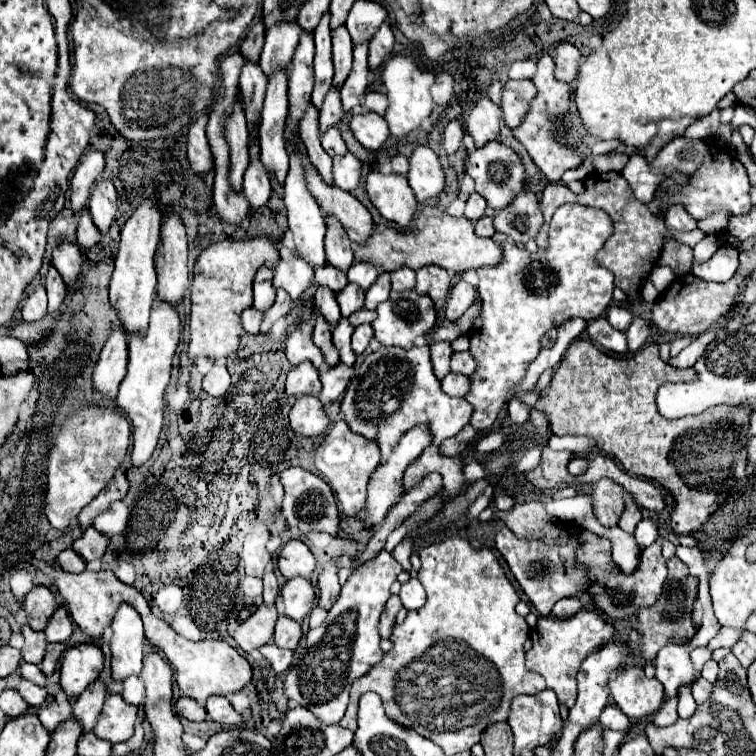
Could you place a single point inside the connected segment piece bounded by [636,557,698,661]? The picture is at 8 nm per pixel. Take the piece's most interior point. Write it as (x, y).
(670, 617)

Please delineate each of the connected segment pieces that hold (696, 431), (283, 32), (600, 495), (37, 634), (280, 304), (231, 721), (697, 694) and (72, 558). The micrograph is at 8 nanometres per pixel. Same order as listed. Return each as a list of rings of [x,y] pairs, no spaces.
[[[576,339],[562,357],[550,387],[540,395],[534,409],[546,413],[554,435],[588,435],[594,437],[598,449],[618,459],[626,473],[640,475],[660,483],[674,497],[674,511],[670,515],[672,529],[678,535],[696,533],[708,517],[728,499],[736,481],[748,479],[748,435],[750,413],[748,405],[740,407],[714,407],[700,415],[688,415],[684,419],[664,419],[656,409],[656,389],[665,382],[691,382],[696,377],[694,369],[676,369],[658,357],[658,345],[650,343],[638,353],[616,359],[598,351],[590,341]]]
[[[294,21],[274,25],[266,33],[266,43],[264,43],[262,57],[260,57],[260,69],[264,71],[266,77],[270,77],[272,73],[276,73],[280,69],[290,67],[300,33],[302,33],[302,29],[296,27]]]
[[[602,479],[598,483],[592,485],[592,497],[594,497],[594,505],[596,505],[596,515],[598,521],[604,527],[616,527],[618,519],[624,511],[624,501],[622,501],[622,489],[620,485]]]
[[[28,625],[22,629],[22,635],[26,639],[26,645],[22,649],[22,657],[26,663],[36,663],[40,665],[46,653],[46,635],[42,631],[34,631]]]
[[[278,289],[274,305],[272,305],[272,307],[270,307],[270,309],[264,313],[264,319],[262,319],[260,333],[268,333],[268,331],[270,331],[270,327],[272,327],[272,323],[274,323],[276,319],[284,317],[284,315],[290,311],[290,303],[292,303],[290,295],[288,295],[284,289]]]
[[[222,695],[208,697],[204,709],[212,717],[212,721],[216,721],[220,725],[240,725],[242,723],[242,717],[232,709],[228,699]]]
[[[700,677],[698,681],[692,683],[692,695],[694,695],[694,699],[696,699],[698,705],[702,705],[710,697],[710,693],[712,693],[712,683],[710,681],[706,681],[706,679]]]
[[[64,549],[62,553],[58,553],[54,563],[56,563],[56,567],[60,567],[60,569],[64,569],[68,573],[82,573],[86,569],[84,559],[80,559],[80,555],[76,551],[72,551],[72,549]]]

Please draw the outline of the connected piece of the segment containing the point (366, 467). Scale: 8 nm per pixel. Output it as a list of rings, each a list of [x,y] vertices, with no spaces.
[[[346,421],[332,423],[328,435],[324,437],[324,443],[316,451],[316,469],[320,471],[322,479],[332,487],[344,515],[354,517],[364,509],[366,487],[370,481],[370,475],[378,467],[378,461],[380,461],[380,449],[374,441],[364,441],[364,437],[358,437],[356,433],[352,433]]]

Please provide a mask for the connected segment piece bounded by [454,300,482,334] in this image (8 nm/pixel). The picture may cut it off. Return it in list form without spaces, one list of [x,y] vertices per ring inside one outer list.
[[[477,300],[472,306],[468,308],[468,310],[460,317],[460,319],[456,320],[454,324],[457,327],[460,327],[460,330],[466,334],[472,329],[472,325],[474,320],[481,312],[481,301]]]

